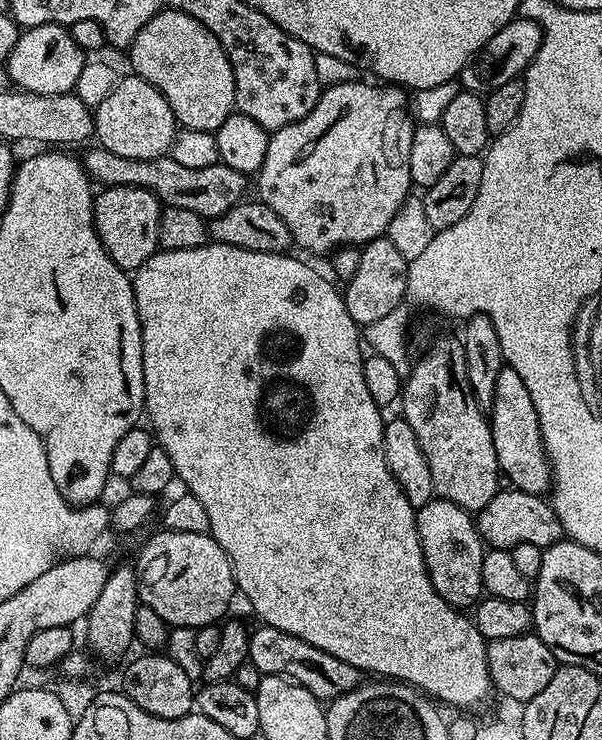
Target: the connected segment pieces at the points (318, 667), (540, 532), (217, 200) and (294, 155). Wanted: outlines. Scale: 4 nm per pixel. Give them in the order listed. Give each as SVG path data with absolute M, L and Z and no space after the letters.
M260 626L248 637L247 663L254 665L265 676L284 676L302 685L310 694L314 694L321 702L331 702L342 694L354 690L362 682L360 669L350 666L350 662L342 662L342 658L334 658L334 654L326 654L326 650L318 650L318 646L310 646L310 642L302 642L302 638L294 638L294 634L286 634L277 628Z
M513 487L501 490L494 498L490 498L490 502L486 502L486 506L480 509L475 522L481 540L488 548L510 550L522 542L530 542L545 549L564 536L564 527L558 522L551 503L543 495L520 492Z
M92 146L85 156L82 156L84 169L97 185L105 188L114 186L138 186L150 190L161 205L181 207L192 210L205 218L224 214L236 204L245 199L245 173L234 170L225 164L202 166L202 170L194 170L191 166L182 166L174 162L171 154L158 158L121 158L119 154L110 154L110 150Z
M357 78L341 84L327 85L321 91L318 102L310 110L310 114L306 114L306 118L298 118L298 122L290 122L290 126L282 126L268 137L266 162L262 162L258 173L258 179L260 179L259 203L270 206L270 210L274 210L274 214L278 214L278 218L282 218L282 222L286 222L286 230L290 230L293 241L297 245L301 244L308 252L328 254L345 246L363 246L369 244L371 240L385 235L390 226L390 218L394 218L394 214L398 214L402 202L408 199L414 188L410 174L410 142L412 141L414 116L410 111L409 93L399 86L385 86L380 82L363 84L362 80Z

